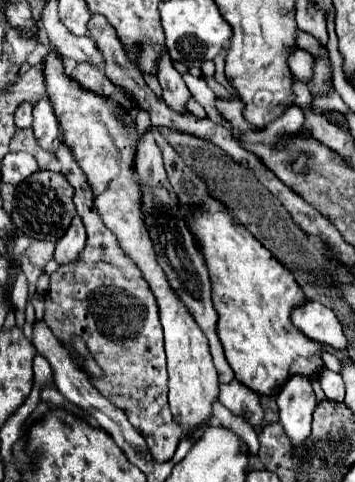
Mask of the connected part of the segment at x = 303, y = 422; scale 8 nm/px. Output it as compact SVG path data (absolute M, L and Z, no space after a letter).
M291 377L277 393L281 425L293 443L299 443L311 433L311 415L315 411L315 393L307 377Z

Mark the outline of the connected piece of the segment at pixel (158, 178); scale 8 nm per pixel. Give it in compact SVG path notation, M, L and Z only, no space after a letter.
M151 129L145 131L145 135L141 137L139 149L137 149L137 175L141 181L147 181L147 185L167 185L167 173L163 167L163 159L161 159L161 151L153 141Z

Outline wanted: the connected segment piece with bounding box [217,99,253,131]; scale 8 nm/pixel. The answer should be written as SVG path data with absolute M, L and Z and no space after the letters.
M233 99L229 103L225 101L217 101L217 107L221 111L221 115L231 121L231 125L237 129L237 131L245 131L245 129L253 129L245 119L243 119L243 103L239 99Z

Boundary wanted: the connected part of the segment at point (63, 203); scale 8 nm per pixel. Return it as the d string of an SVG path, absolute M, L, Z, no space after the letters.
M35 171L31 177L27 177L17 185L11 219L27 237L55 243L59 241L59 237L63 237L63 233L67 231L67 225L71 225L73 217L77 215L73 205L73 193L75 189L69 185L63 173Z

